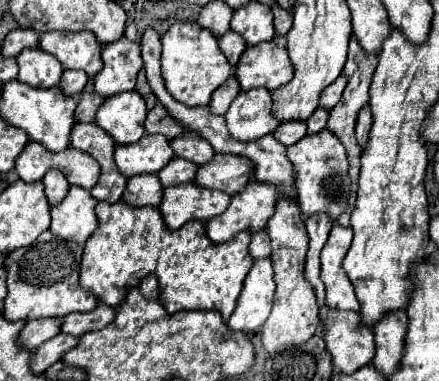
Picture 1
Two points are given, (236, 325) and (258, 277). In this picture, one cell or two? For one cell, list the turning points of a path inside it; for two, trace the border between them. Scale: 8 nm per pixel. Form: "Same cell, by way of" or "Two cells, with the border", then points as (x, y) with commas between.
Same cell, by way of (245, 301)

